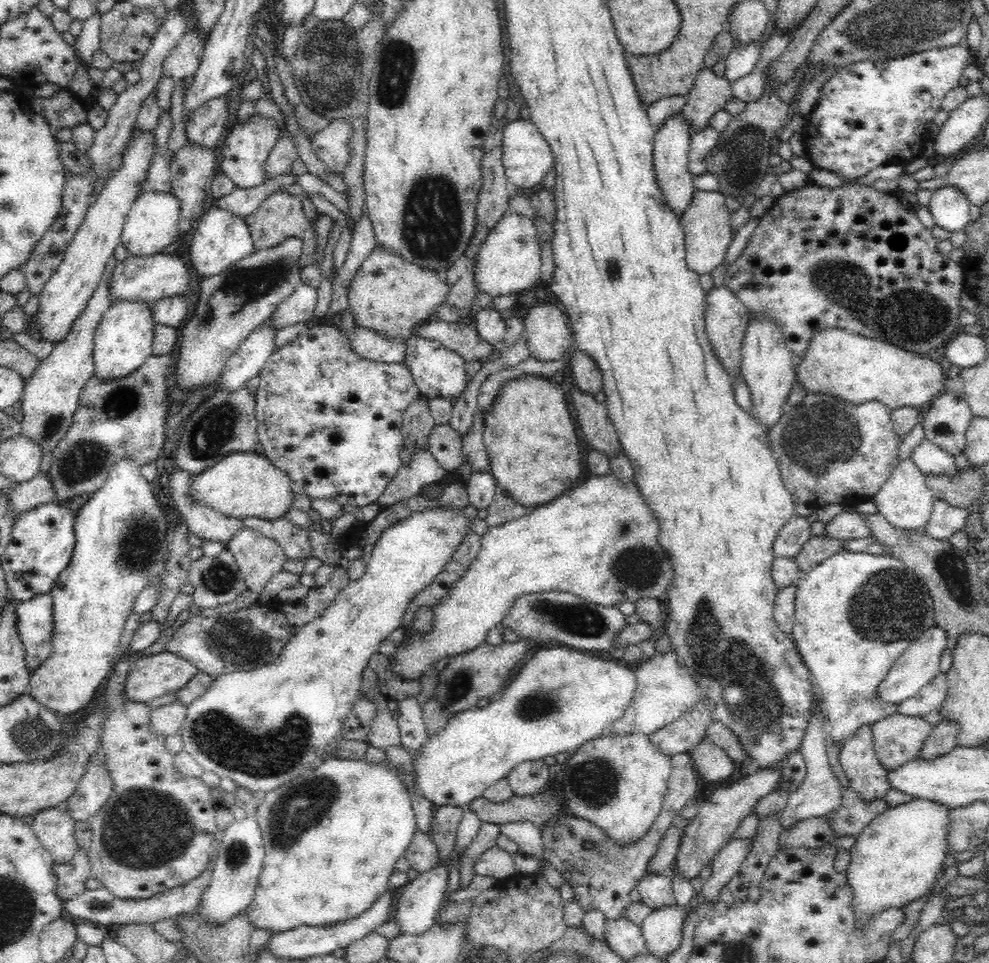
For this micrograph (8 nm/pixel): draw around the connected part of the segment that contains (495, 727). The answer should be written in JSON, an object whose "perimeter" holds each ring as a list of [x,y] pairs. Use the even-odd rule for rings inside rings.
{"perimeter":[[[566,645],[556,646],[556,648],[544,648],[544,646],[542,646],[531,656],[528,662],[521,665],[520,669],[518,669],[518,674],[512,678],[512,682],[510,682],[509,686],[501,691],[501,698],[499,701],[491,702],[482,708],[468,708],[454,714],[448,724],[444,726],[442,732],[429,736],[428,741],[424,744],[424,748],[422,748],[422,752],[414,757],[416,785],[418,785],[418,789],[420,789],[420,792],[422,792],[425,798],[428,798],[428,800],[432,802],[432,805],[438,808],[445,805],[464,807],[465,805],[469,805],[472,800],[483,797],[483,792],[488,786],[492,786],[497,780],[507,778],[507,774],[517,764],[523,763],[525,760],[540,760],[546,758],[546,756],[556,756],[556,754],[560,754],[560,752],[572,753],[581,744],[604,735],[604,732],[610,730],[612,724],[616,724],[618,720],[622,720],[622,716],[624,716],[624,712],[626,712],[628,706],[630,706],[638,686],[635,669],[636,666],[632,666],[632,664],[626,663],[626,661],[622,659],[606,659],[600,657],[600,655],[594,656],[592,653],[587,653],[587,651],[575,649],[574,647]]]}

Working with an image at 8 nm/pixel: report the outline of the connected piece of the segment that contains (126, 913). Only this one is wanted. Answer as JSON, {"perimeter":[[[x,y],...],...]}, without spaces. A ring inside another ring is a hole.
{"perimeter":[[[209,866],[207,870],[195,880],[187,884],[164,890],[160,894],[143,899],[127,899],[114,896],[108,889],[100,888],[96,890],[86,889],[78,896],[72,896],[68,900],[62,901],[65,916],[70,918],[83,918],[84,921],[95,923],[104,928],[111,928],[124,924],[151,924],[162,919],[173,919],[179,914],[194,913],[196,906],[200,904],[206,889],[210,887],[213,876],[213,868]]]}

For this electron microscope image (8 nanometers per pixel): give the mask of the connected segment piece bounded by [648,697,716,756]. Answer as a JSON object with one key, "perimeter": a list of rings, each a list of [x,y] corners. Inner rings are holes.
{"perimeter":[[[704,697],[700,702],[670,724],[648,737],[656,745],[656,749],[672,756],[679,752],[689,751],[702,739],[706,739],[708,726],[712,724],[712,710],[716,708],[716,702],[710,697]]]}

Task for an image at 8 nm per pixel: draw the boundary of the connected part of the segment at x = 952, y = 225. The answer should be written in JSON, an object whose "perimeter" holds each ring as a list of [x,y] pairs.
{"perimeter":[[[952,183],[940,185],[931,192],[929,208],[935,222],[950,232],[966,229],[971,223],[970,206],[968,195]]]}

